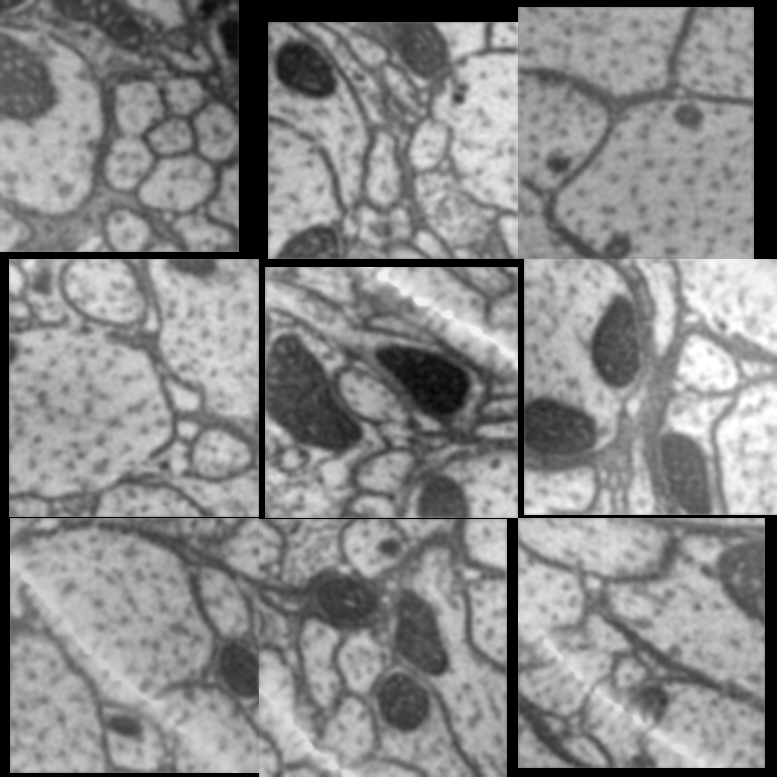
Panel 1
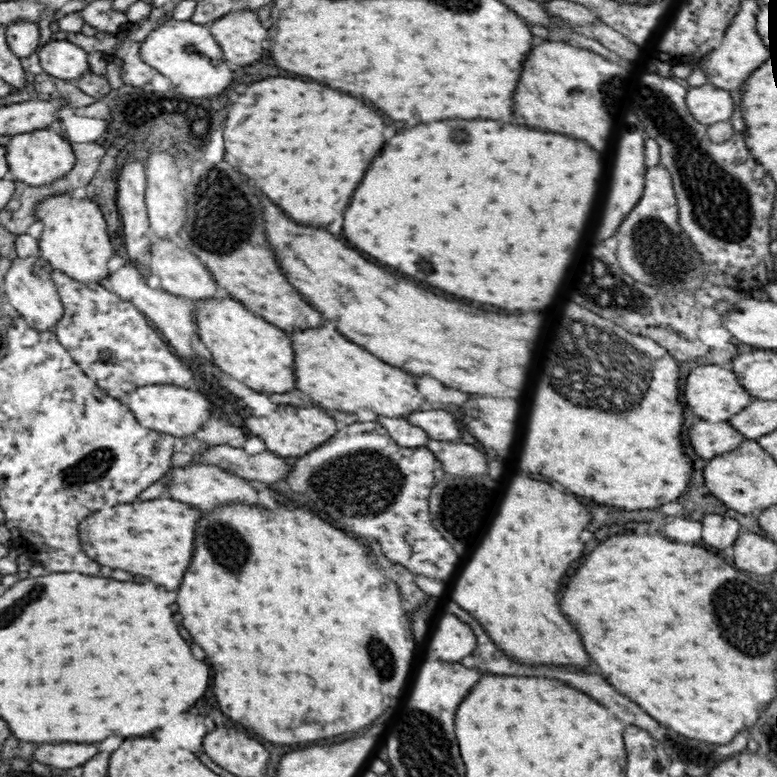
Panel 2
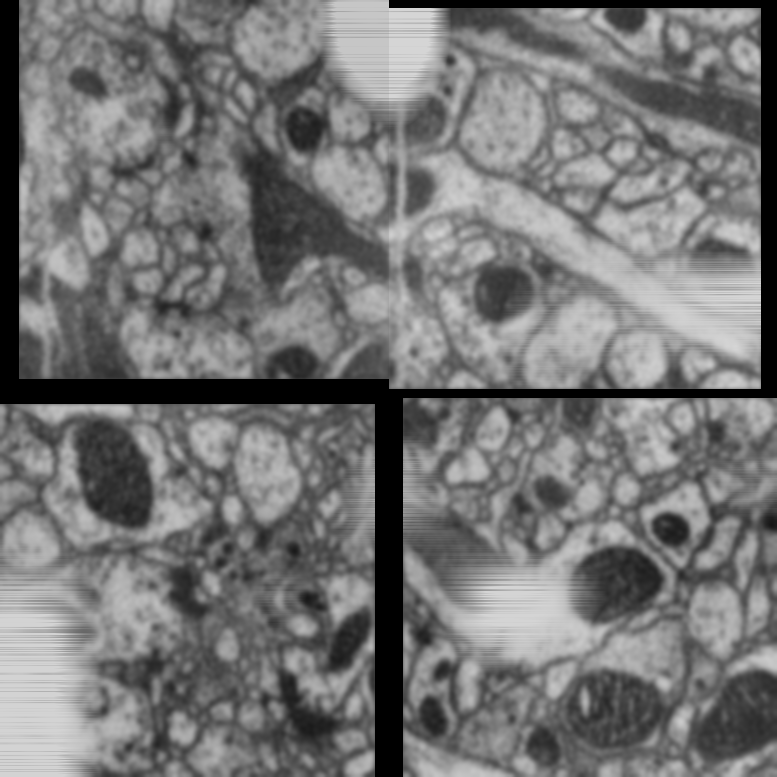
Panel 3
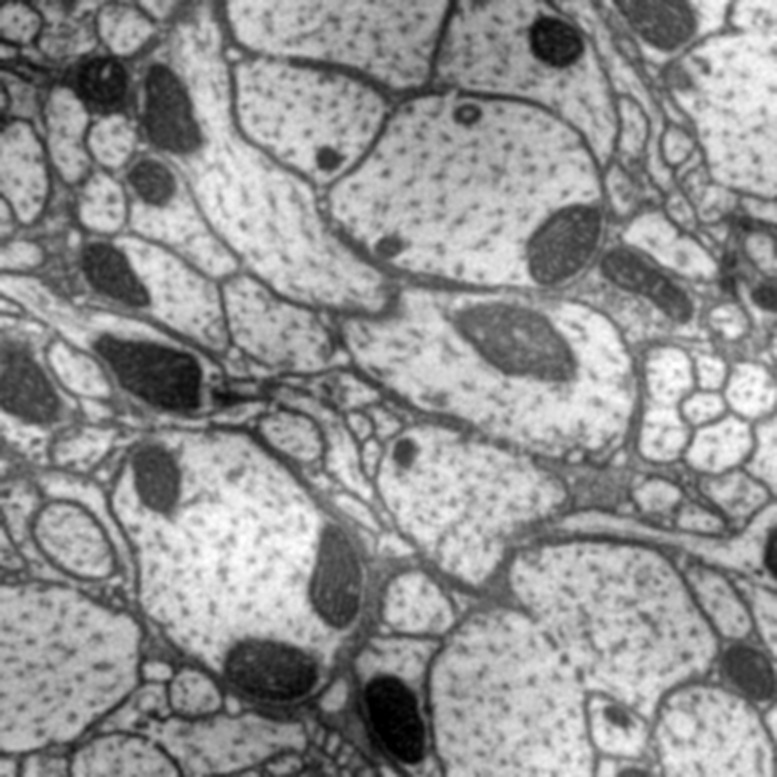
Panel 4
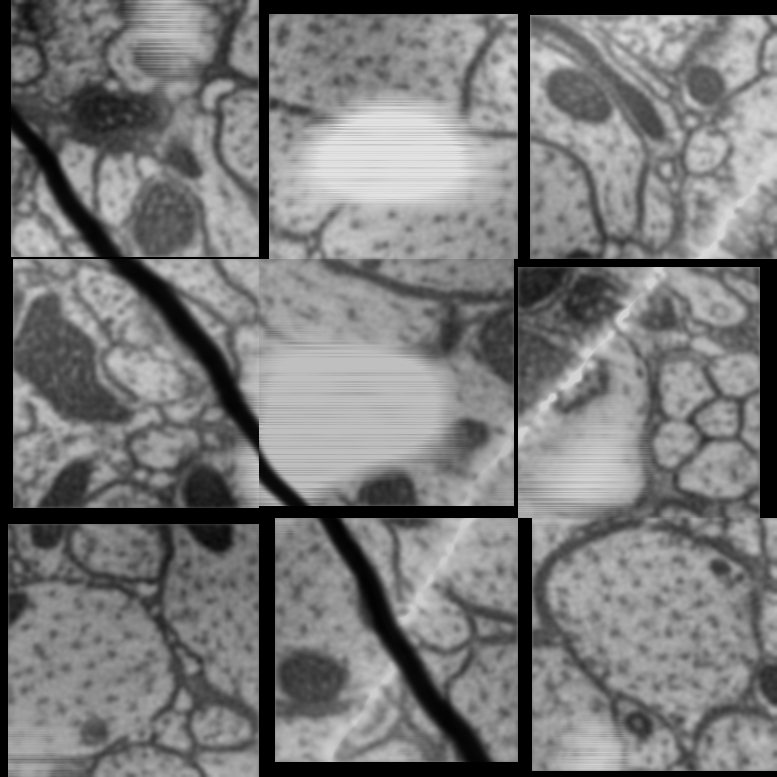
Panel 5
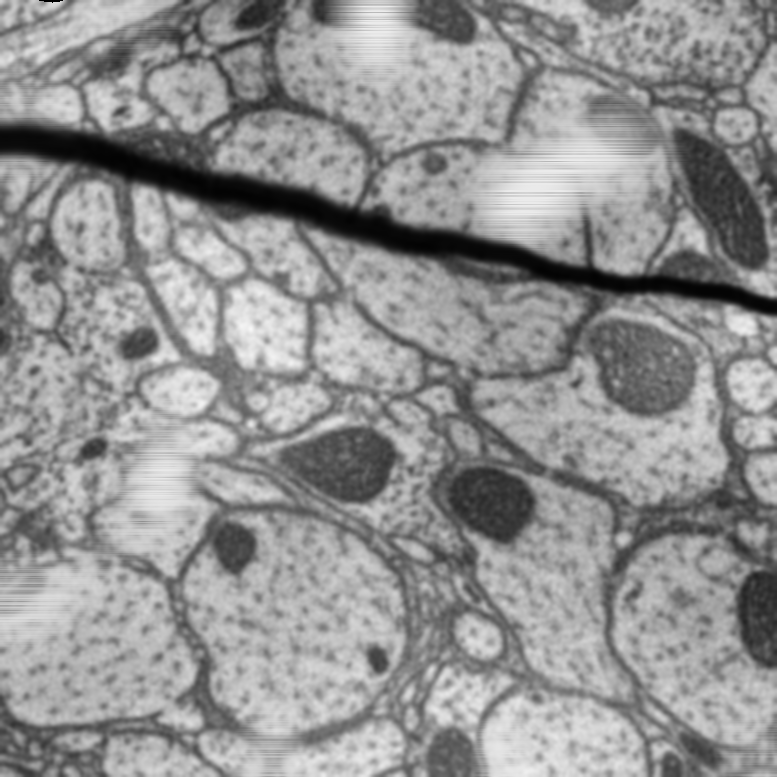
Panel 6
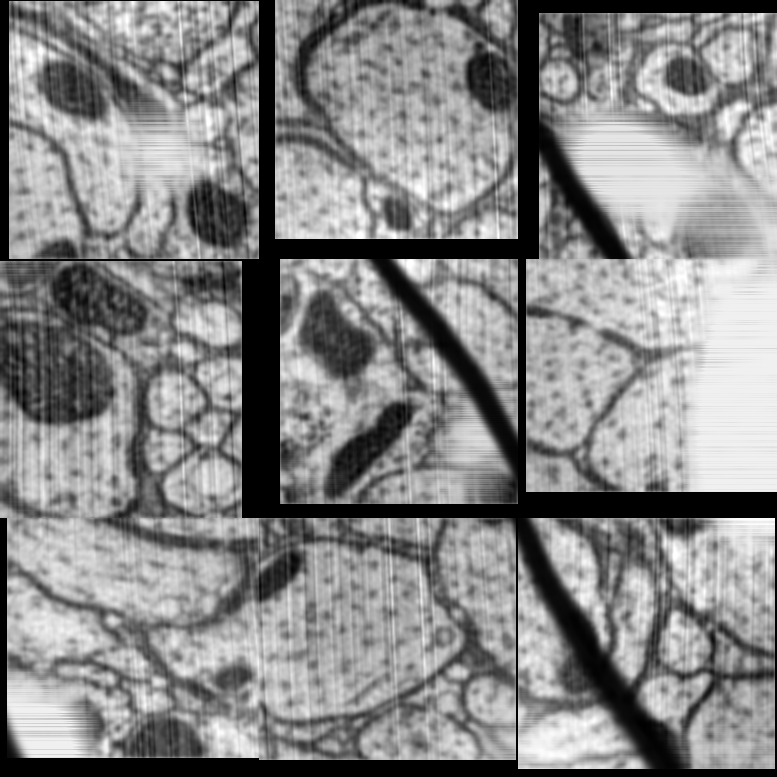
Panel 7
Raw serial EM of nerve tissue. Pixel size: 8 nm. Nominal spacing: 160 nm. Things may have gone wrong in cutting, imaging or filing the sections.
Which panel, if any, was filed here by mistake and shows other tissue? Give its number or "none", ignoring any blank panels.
3

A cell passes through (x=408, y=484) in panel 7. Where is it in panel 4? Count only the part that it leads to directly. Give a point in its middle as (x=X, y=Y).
(x=65, y=530)

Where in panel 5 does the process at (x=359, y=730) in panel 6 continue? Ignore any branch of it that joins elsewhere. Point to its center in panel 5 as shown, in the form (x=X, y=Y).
(x=284, y=742)

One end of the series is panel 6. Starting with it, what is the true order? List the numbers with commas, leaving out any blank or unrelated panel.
6, 2, 7, 5, 1, 4

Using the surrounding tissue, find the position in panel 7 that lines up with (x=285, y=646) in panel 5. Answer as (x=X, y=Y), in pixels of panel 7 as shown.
(x=549, y=634)

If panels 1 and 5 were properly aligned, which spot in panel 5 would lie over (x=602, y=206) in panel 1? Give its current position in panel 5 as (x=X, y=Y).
(x=368, y=240)

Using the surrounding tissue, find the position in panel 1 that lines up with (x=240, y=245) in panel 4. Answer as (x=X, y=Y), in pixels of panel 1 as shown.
(x=477, y=755)

